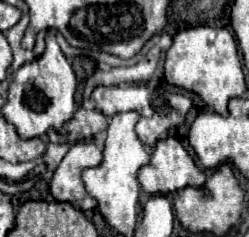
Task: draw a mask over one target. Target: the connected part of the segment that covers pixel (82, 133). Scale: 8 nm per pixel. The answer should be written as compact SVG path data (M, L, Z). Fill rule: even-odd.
M78 108L72 116L72 120L68 120L63 126L67 132L69 142L82 142L82 140L90 140L96 132L106 130L106 116L98 110L86 110L86 108Z

